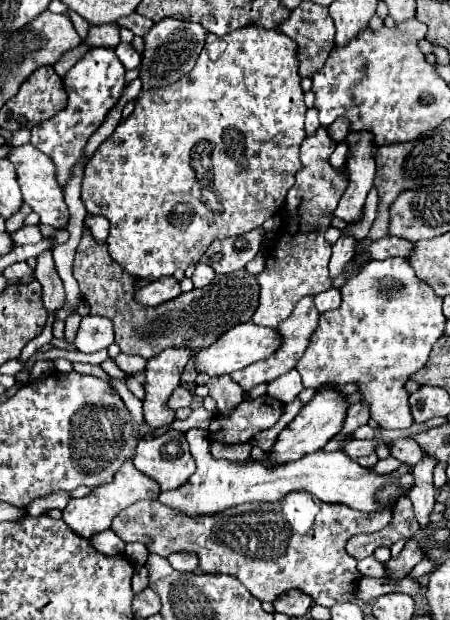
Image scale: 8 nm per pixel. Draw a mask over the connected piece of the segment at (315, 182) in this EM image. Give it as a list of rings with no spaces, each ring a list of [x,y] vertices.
[[[319,126],[315,134],[303,140],[301,146],[303,168],[297,172],[295,184],[285,200],[285,210],[289,216],[287,227],[277,234],[279,238],[267,256],[265,270],[257,274],[261,290],[259,306],[251,318],[255,324],[277,328],[279,322],[289,318],[301,296],[319,294],[331,288],[331,276],[327,268],[331,258],[331,244],[325,240],[325,232],[331,226],[339,198],[347,190],[347,176],[333,168],[327,160],[333,154],[335,146],[337,142],[327,134],[325,126]]]

